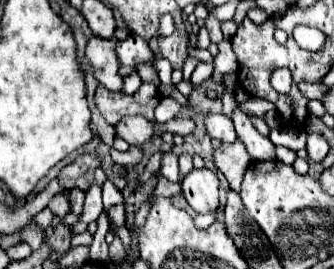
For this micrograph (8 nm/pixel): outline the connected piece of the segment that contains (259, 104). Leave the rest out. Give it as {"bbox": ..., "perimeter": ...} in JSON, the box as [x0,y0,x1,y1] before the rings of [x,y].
{"bbox":[238,97,276,119],"perimeter":[[[251,97],[244,104],[238,104],[238,106],[244,110],[244,113],[252,113],[262,119],[269,110],[276,111],[276,106],[273,103],[257,97]]]}

